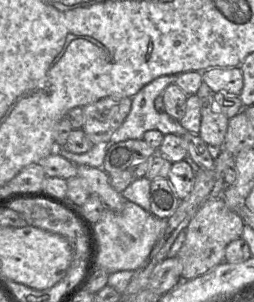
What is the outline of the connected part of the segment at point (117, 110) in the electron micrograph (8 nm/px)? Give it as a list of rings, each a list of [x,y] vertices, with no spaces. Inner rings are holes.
[[[105,97],[83,106],[82,130],[94,145],[109,141],[128,116],[131,105],[132,97]]]

